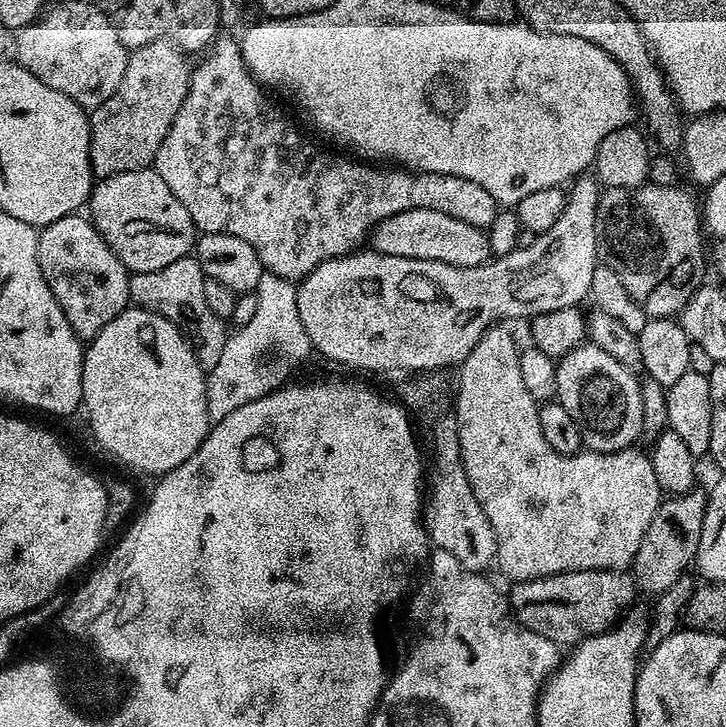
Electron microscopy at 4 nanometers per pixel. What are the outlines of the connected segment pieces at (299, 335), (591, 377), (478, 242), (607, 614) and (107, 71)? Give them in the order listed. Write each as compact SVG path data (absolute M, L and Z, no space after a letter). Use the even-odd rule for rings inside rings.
M265 274L260 280L260 287L255 293L257 300L256 309L252 317L244 324L241 332L233 331L229 335L226 346L218 358L218 366L207 369L206 372L206 410L212 424L222 422L226 414L234 414L238 406L246 406L246 402L254 402L266 394L275 392L277 388L283 388L286 384L286 368L282 364L300 364L308 355L313 355L314 349L306 330L302 326L302 318L298 318L298 302L294 295L294 288L289 281L282 280L278 276ZM272 356L280 364L268 364Z
M590 342L561 356L556 366L556 396L580 428L581 442L589 452L617 452L633 447L643 430L641 381L633 369L610 358Z
M425 208L406 210L380 222L372 230L370 248L371 251L380 252L383 256L446 262L446 266L459 268L487 264L490 259L488 232L485 229L470 226L470 222L462 222L462 218L450 218L450 214Z
M627 571L553 572L532 580L521 580L511 585L512 615L524 627L542 638L550 638L557 646L575 646L581 640L608 631L632 604L638 600L635 579Z
M50 8L37 19L35 24L29 24L27 28L21 28L15 33L14 59L23 68L30 70L30 74L46 82L46 86L74 98L85 110L91 109L94 104L92 96L103 97L105 93L115 88L117 80L124 77L126 62L130 55L129 49L121 42L117 25L113 21L111 24L108 21L111 19L105 13L99 10L75 12L72 8Z

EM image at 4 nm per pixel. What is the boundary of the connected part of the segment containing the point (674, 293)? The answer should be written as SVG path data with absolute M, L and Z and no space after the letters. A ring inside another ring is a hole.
M647 182L639 188L610 188L601 195L596 211L599 259L622 278L626 294L643 304L650 318L680 314L698 287L704 260L706 264L702 212L682 189Z

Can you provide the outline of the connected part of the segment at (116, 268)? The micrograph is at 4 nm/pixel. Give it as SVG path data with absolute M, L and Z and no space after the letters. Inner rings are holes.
M87 215L58 218L58 222L50 222L39 229L38 262L50 290L60 301L70 326L81 341L91 341L115 316L129 307L130 273Z

